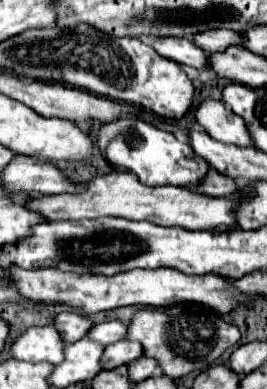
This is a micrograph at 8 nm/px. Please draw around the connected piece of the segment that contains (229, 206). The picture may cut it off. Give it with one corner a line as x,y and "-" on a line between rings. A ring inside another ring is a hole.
114,171
102,177
96,177
92,181
86,181
84,193
70,195
48,195
38,197
26,203
32,211
44,215
48,221
56,219
98,219
98,217
124,217
134,221
150,221
160,227
182,227
188,231
206,229
206,231
218,231
220,227
234,227
234,209
238,207
236,199
224,199
224,197
202,197
202,193
194,193
188,187
146,187
134,177
134,173
122,173

